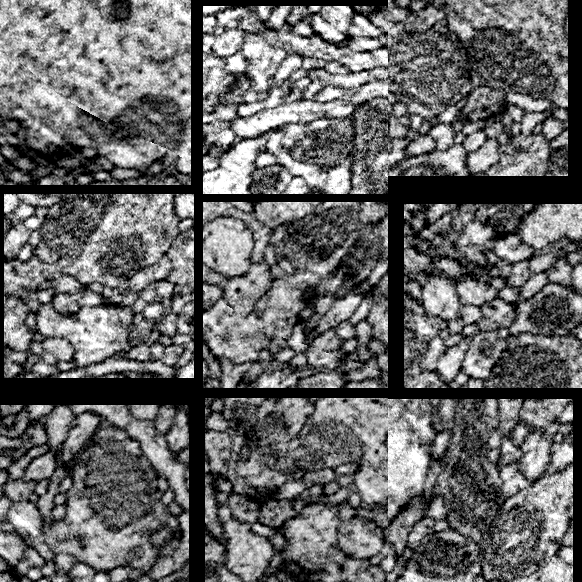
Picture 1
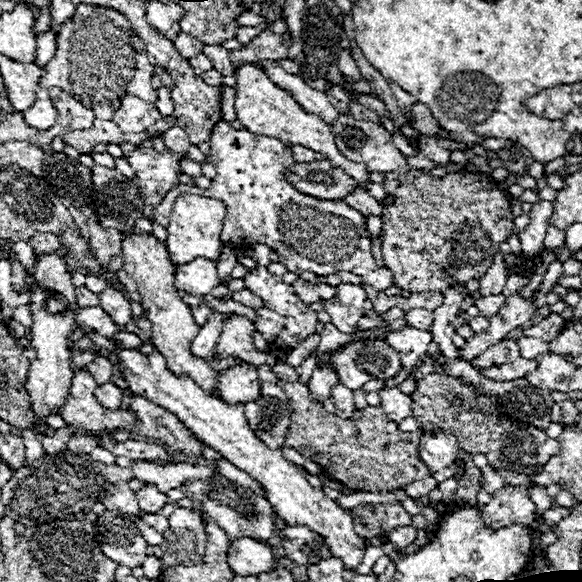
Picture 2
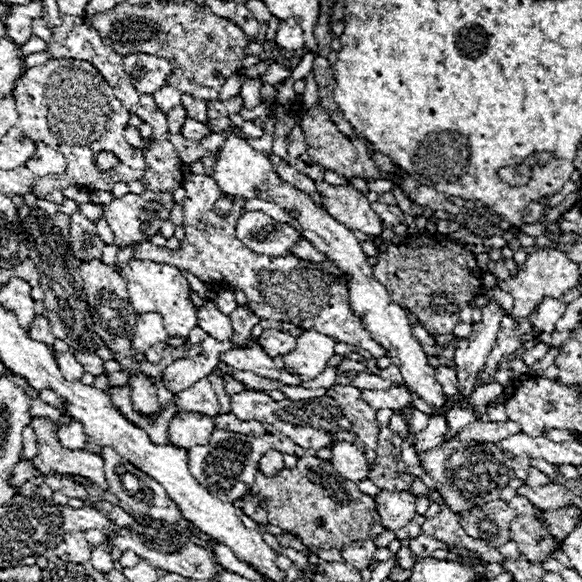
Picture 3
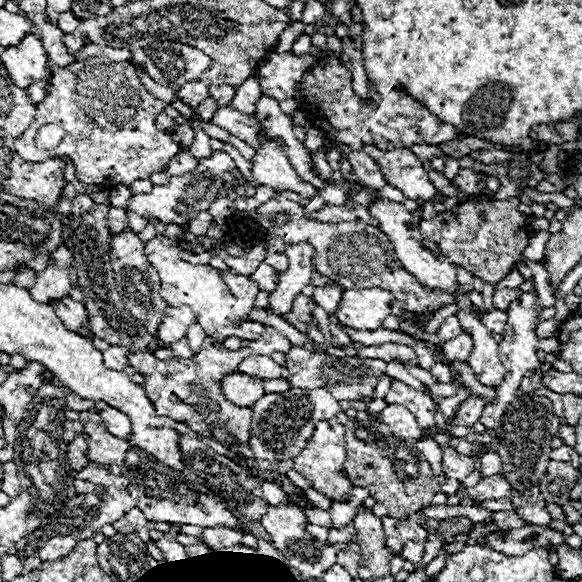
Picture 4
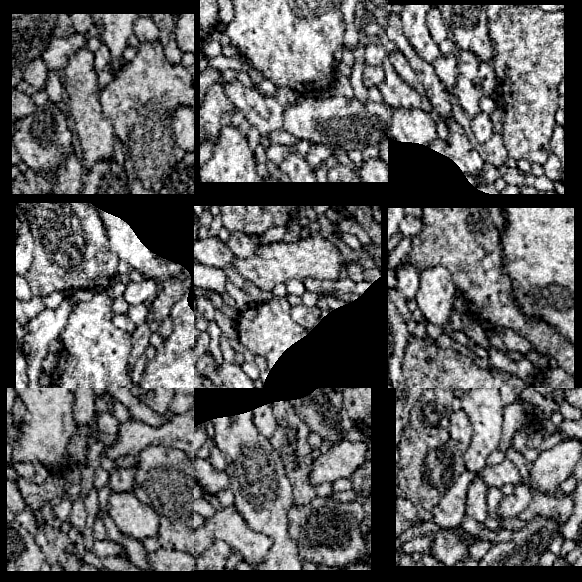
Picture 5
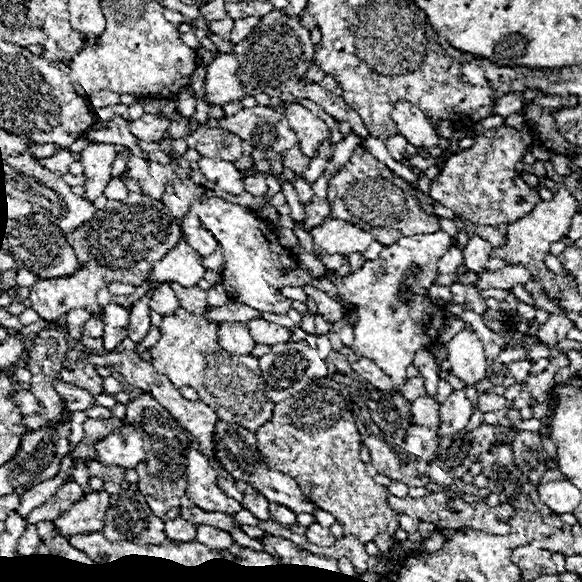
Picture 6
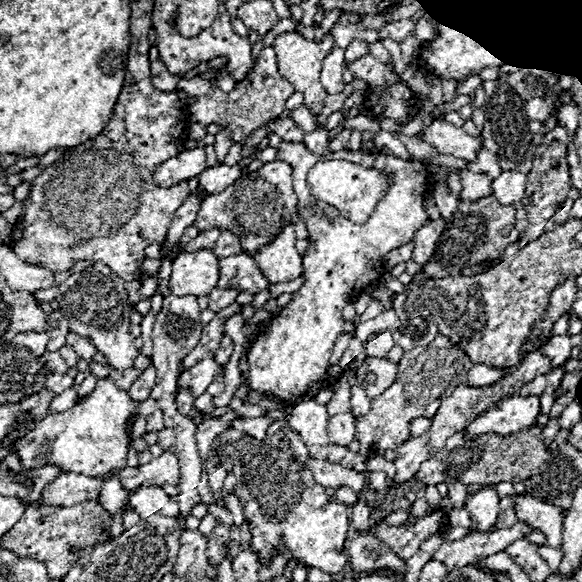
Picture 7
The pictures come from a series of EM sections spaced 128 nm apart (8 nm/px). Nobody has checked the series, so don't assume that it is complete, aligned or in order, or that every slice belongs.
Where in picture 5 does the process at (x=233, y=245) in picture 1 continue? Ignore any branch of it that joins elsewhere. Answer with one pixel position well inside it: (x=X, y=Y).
(x=230, y=176)

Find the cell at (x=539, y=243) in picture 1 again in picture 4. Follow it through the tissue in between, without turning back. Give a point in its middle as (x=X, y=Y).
(x=163, y=443)

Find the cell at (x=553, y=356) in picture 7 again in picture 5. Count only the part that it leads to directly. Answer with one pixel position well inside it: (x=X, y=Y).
(x=476, y=80)

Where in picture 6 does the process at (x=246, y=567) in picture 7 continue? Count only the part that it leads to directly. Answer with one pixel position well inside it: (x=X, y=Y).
(x=15, y=210)

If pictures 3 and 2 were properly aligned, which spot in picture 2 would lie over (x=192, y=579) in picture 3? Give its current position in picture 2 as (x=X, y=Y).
(x=242, y=527)

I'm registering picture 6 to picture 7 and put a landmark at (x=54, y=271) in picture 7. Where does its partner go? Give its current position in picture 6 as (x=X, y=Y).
(x=309, y=5)

